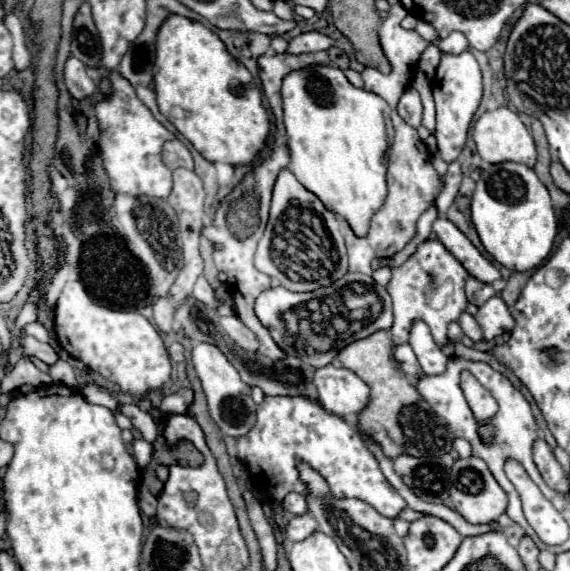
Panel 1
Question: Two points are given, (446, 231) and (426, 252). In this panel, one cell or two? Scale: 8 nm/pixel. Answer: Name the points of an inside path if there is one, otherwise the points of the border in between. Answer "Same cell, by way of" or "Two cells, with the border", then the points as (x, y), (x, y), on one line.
Two cells, with the border (437, 240), (465, 267), (470, 276)

